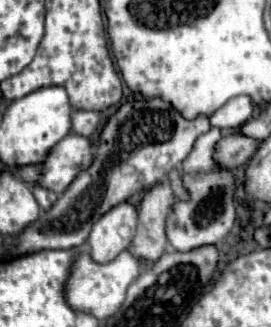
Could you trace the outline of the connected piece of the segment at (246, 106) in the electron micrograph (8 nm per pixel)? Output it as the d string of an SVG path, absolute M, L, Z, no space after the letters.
M234 97L232 101L228 101L226 105L222 105L212 117L210 117L210 125L218 129L224 128L240 128L254 113L254 105L250 99L244 97Z

